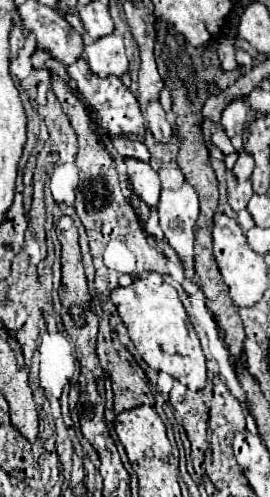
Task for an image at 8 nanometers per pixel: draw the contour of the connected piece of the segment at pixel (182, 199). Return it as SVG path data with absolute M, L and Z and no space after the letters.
M185 181L179 189L163 189L161 191L161 199L157 205L159 211L159 219L161 219L161 229L165 233L167 243L179 253L179 257L183 259L185 265L185 281L183 281L183 289L189 297L193 297L199 287L197 287L197 275L195 275L195 267L193 267L193 227L199 215L199 201L197 201L197 193L193 191L193 187Z

